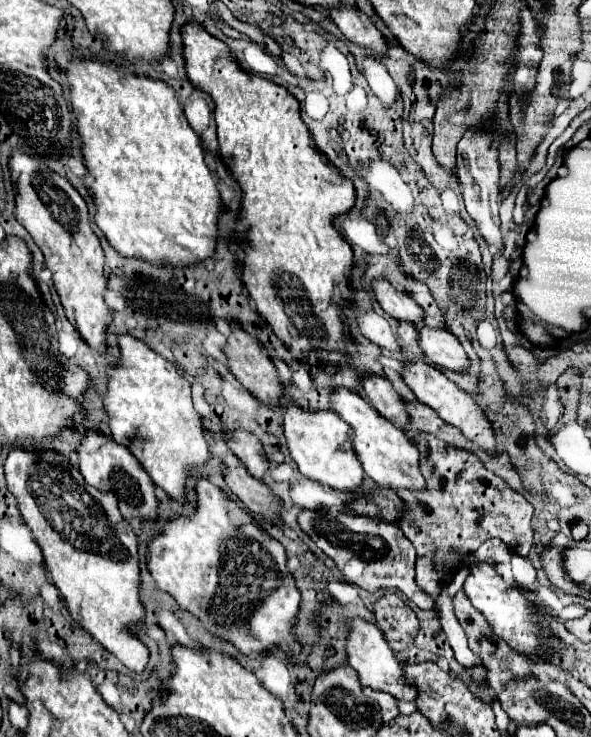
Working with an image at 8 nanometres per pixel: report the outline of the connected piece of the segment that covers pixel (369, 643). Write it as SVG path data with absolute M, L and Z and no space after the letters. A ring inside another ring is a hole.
M349 619L349 635L345 641L345 651L347 651L347 663L357 671L363 687L391 693L401 701L413 701L417 697L417 689L405 683L403 679L401 661L393 655L387 641L383 639L383 633L375 625L367 623L365 619Z

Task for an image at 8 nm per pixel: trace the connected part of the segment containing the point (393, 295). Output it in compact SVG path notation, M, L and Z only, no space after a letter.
M371 281L371 289L375 293L377 303L381 309L399 321L411 321L421 323L423 321L423 309L403 291L397 291L389 281Z

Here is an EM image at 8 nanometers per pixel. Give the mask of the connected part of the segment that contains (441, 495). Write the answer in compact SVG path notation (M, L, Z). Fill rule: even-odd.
M417 433L411 437L419 447L419 471L425 477L425 491L397 491L405 509L397 525L413 543L417 555L435 553L441 559L453 559L479 549L487 539L499 537L517 555L527 555L533 545L533 505L509 489L509 485L485 469L477 455L451 447L431 433ZM451 547L455 551L451 551Z

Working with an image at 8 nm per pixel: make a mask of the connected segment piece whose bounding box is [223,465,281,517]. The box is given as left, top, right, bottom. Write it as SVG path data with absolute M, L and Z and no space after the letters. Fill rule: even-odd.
M243 465L225 467L223 477L225 477L225 483L229 485L231 493L237 495L245 503L247 509L251 509L251 511L263 509L263 517L279 515L279 511L281 511L279 499L271 495L271 491L267 489L265 483L251 477Z

